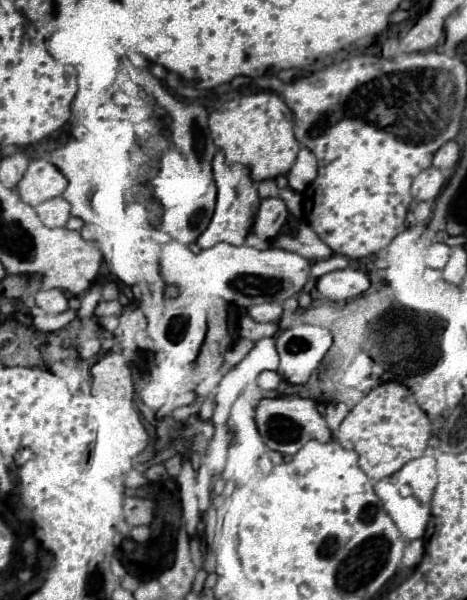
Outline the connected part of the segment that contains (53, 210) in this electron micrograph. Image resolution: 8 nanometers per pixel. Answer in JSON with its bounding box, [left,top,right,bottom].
[36,197,70,227]

